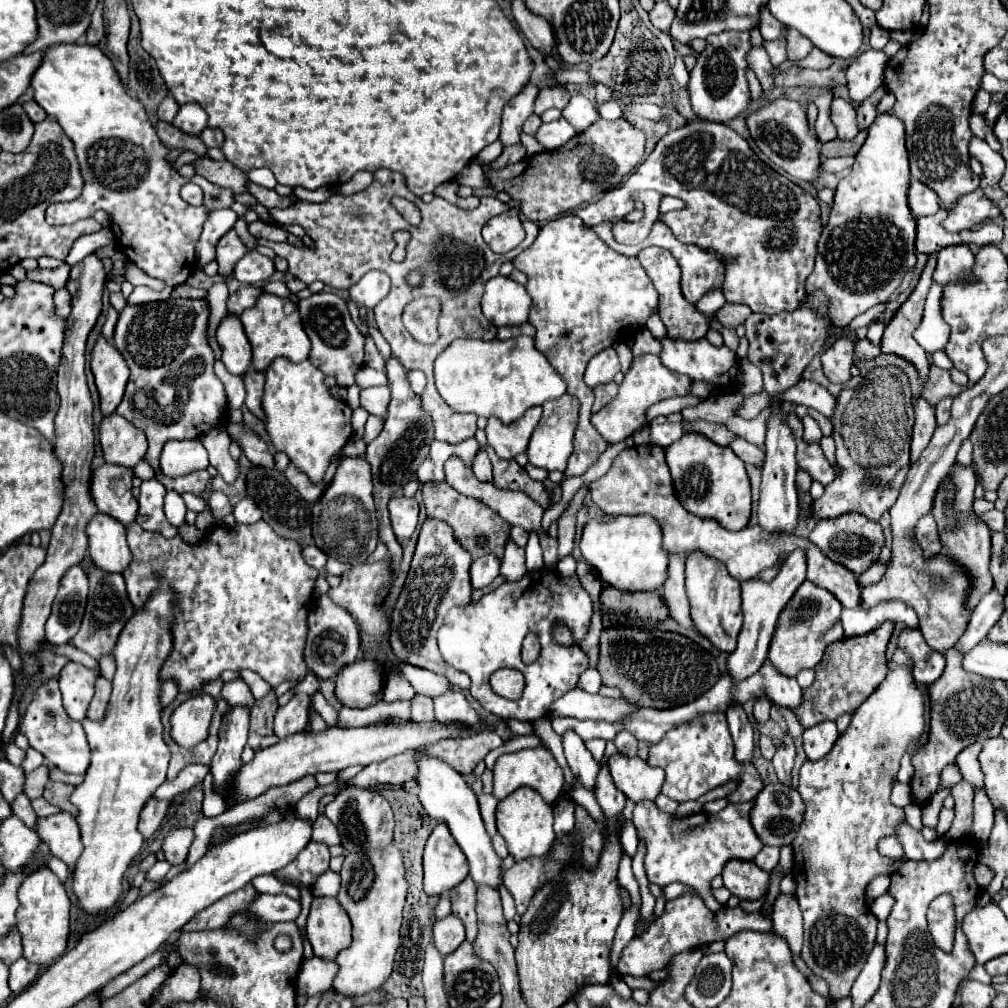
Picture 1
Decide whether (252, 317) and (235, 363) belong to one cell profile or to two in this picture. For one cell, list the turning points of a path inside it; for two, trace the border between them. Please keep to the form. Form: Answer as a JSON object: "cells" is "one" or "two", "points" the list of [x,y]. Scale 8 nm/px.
{"cells":"two","points":[[240,315],[241,322],[243,323],[243,328],[245,329],[245,334],[247,335],[247,338],[249,339],[249,344],[252,348],[252,370]]}

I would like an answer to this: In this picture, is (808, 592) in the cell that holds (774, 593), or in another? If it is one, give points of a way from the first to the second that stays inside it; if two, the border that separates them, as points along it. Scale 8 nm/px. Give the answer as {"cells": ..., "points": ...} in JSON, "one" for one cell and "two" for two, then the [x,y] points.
{"cells":"two","points":[[768,661],[770,643],[774,636],[779,616],[783,608],[789,603],[789,600],[795,595],[799,586],[807,579]]}

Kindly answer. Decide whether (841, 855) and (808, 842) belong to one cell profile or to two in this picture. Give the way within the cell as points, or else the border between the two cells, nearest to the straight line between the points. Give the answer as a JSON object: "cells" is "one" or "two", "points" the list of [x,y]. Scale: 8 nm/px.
{"cells":"one","points":[[822,854]]}

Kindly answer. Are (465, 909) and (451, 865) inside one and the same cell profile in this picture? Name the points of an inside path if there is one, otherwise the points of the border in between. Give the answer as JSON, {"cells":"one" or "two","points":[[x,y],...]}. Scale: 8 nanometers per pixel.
{"cells":"two","points":[[448,895],[448,893],[453,888],[455,888],[455,886],[462,884],[463,880],[466,880],[469,877]]}

